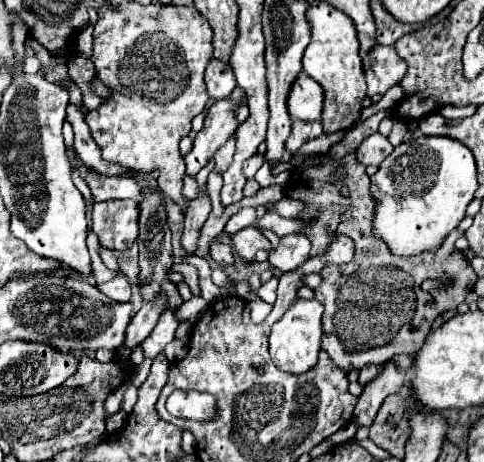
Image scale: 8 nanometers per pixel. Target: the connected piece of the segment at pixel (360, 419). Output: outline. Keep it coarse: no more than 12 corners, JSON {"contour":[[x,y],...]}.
{"contour":[[392,362],[364,388],[354,422],[370,428],[384,398],[400,392],[406,374]]}

